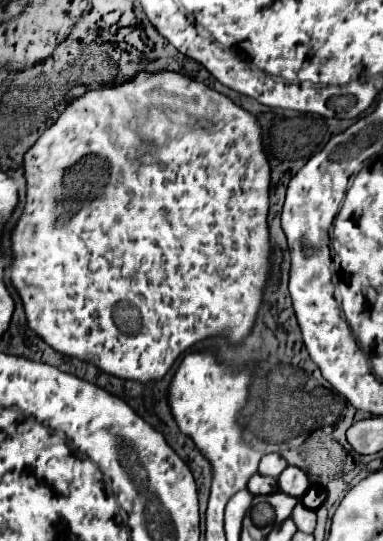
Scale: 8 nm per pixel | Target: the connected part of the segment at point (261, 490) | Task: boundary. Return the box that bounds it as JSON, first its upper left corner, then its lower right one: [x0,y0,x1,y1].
[247,474,279,494]

